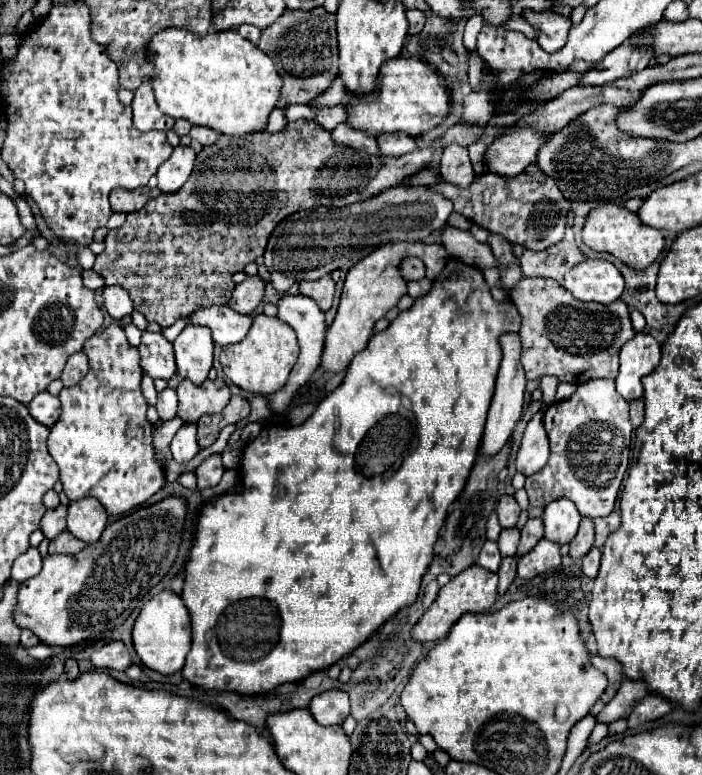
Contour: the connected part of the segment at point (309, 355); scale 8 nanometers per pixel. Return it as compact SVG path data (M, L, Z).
M285 294L285 296L277 302L277 318L283 320L283 322L287 322L287 324L295 330L297 340L299 340L299 348L301 348L299 360L297 360L297 364L293 366L291 376L289 376L285 388L281 388L281 390L275 392L273 396L269 396L269 408L271 408L273 412L283 412L283 410L287 408L287 404L291 402L293 394L297 392L297 388L303 386L303 384L309 380L309 376L311 376L311 374L317 370L317 366L319 366L319 360L321 360L321 354L323 354L323 336L325 336L327 324L325 324L325 316L323 316L323 312L319 310L317 302L315 302L313 298L307 298L307 296L301 296L301 294L297 294L297 296Z

